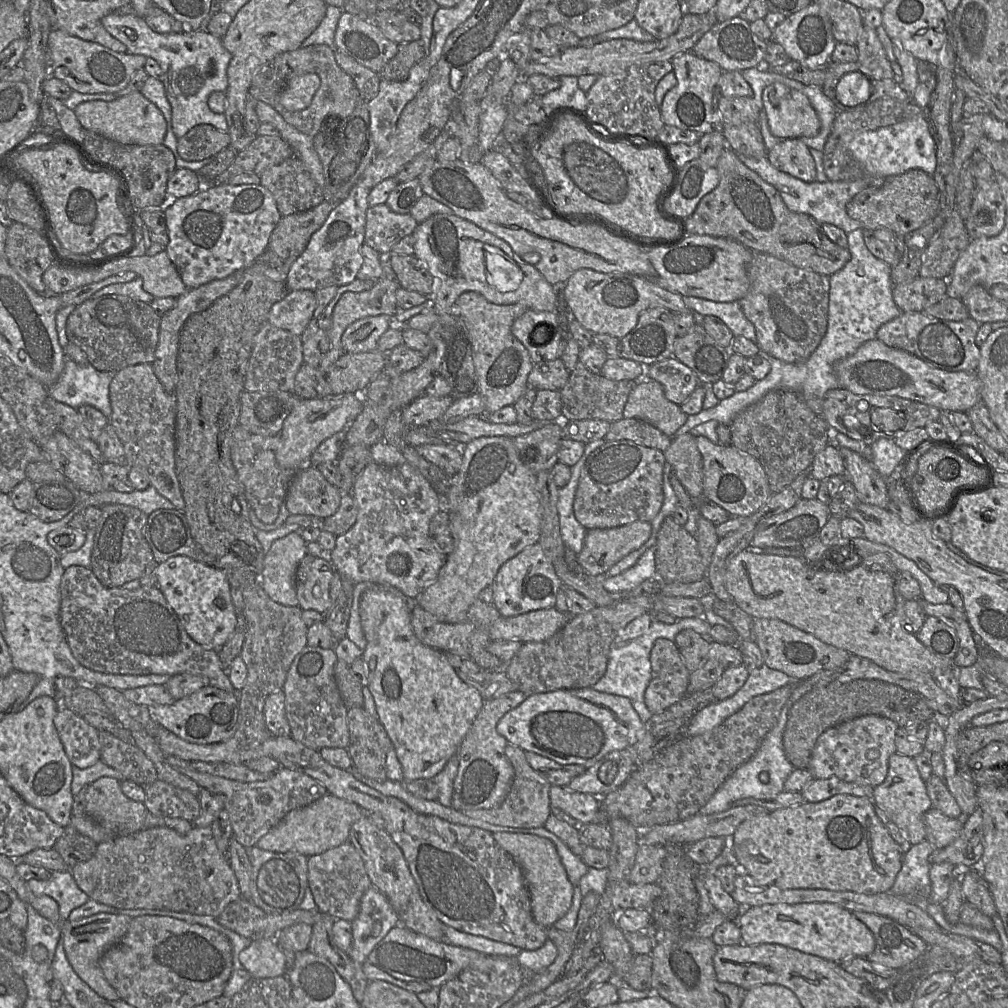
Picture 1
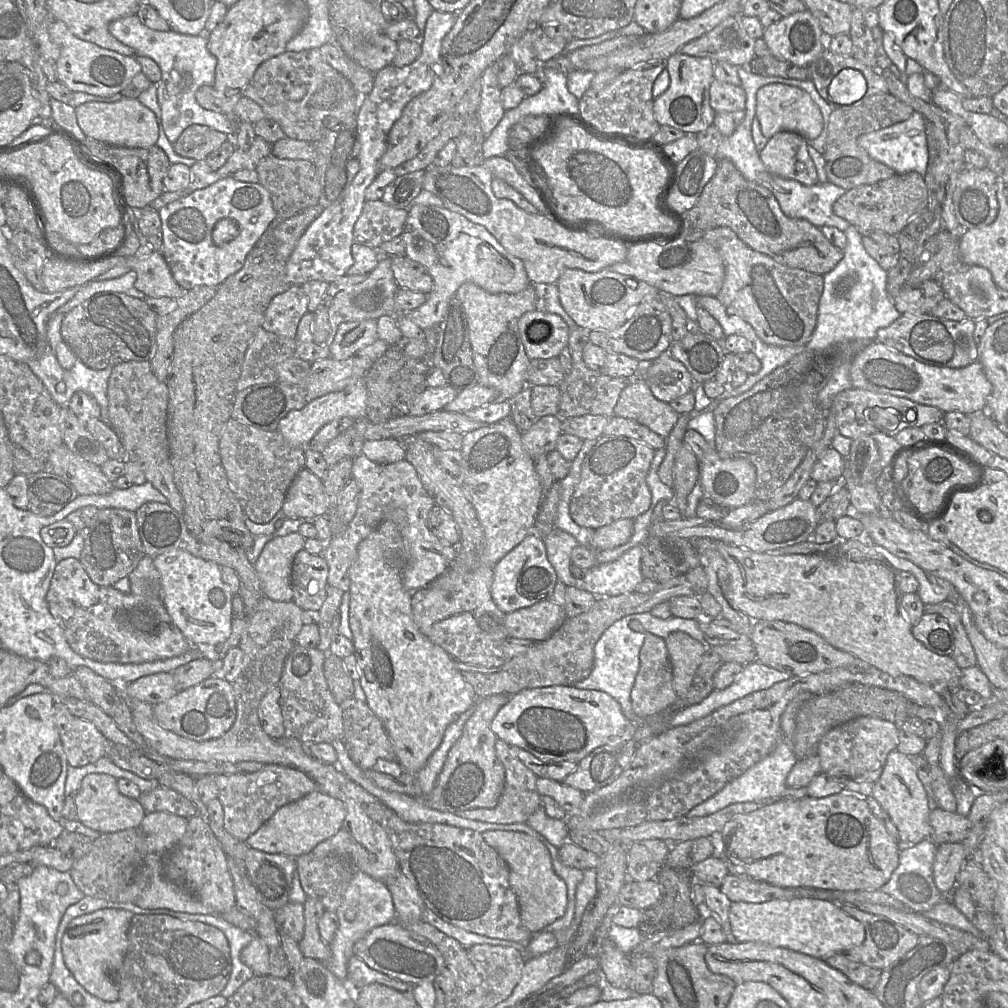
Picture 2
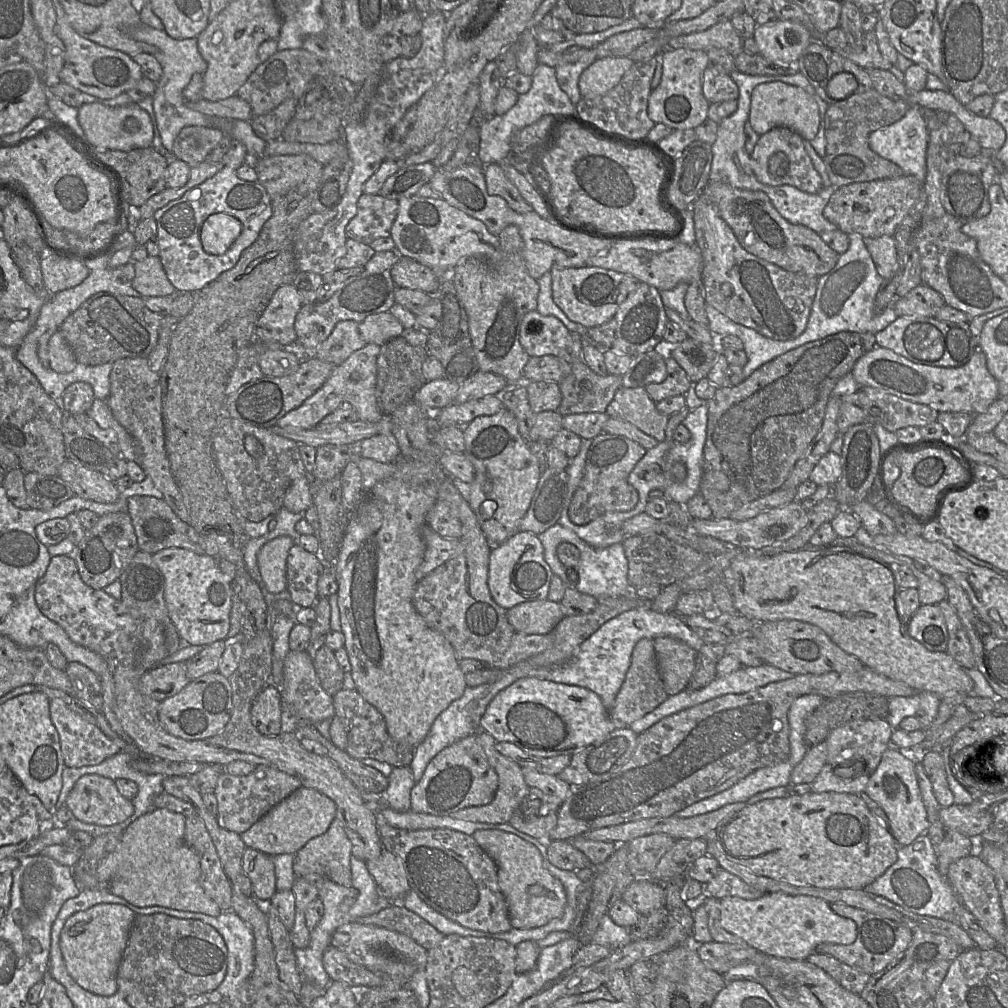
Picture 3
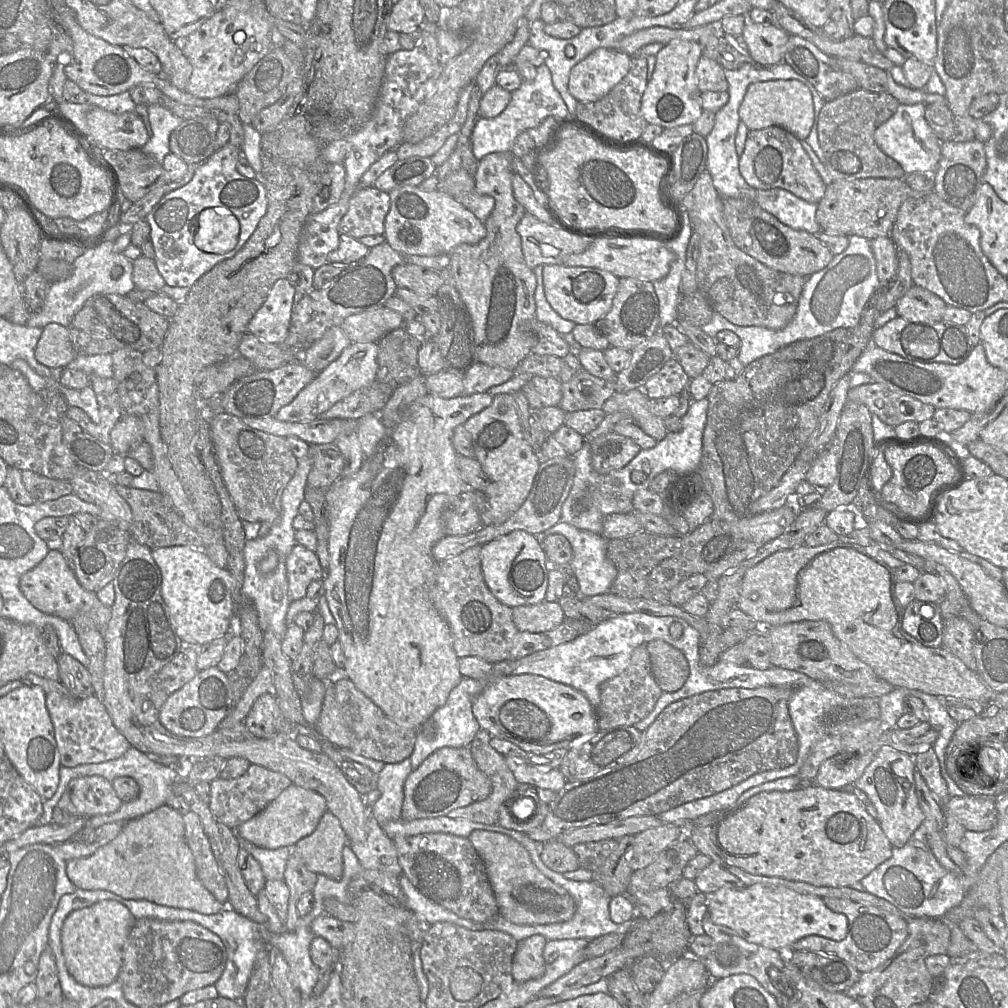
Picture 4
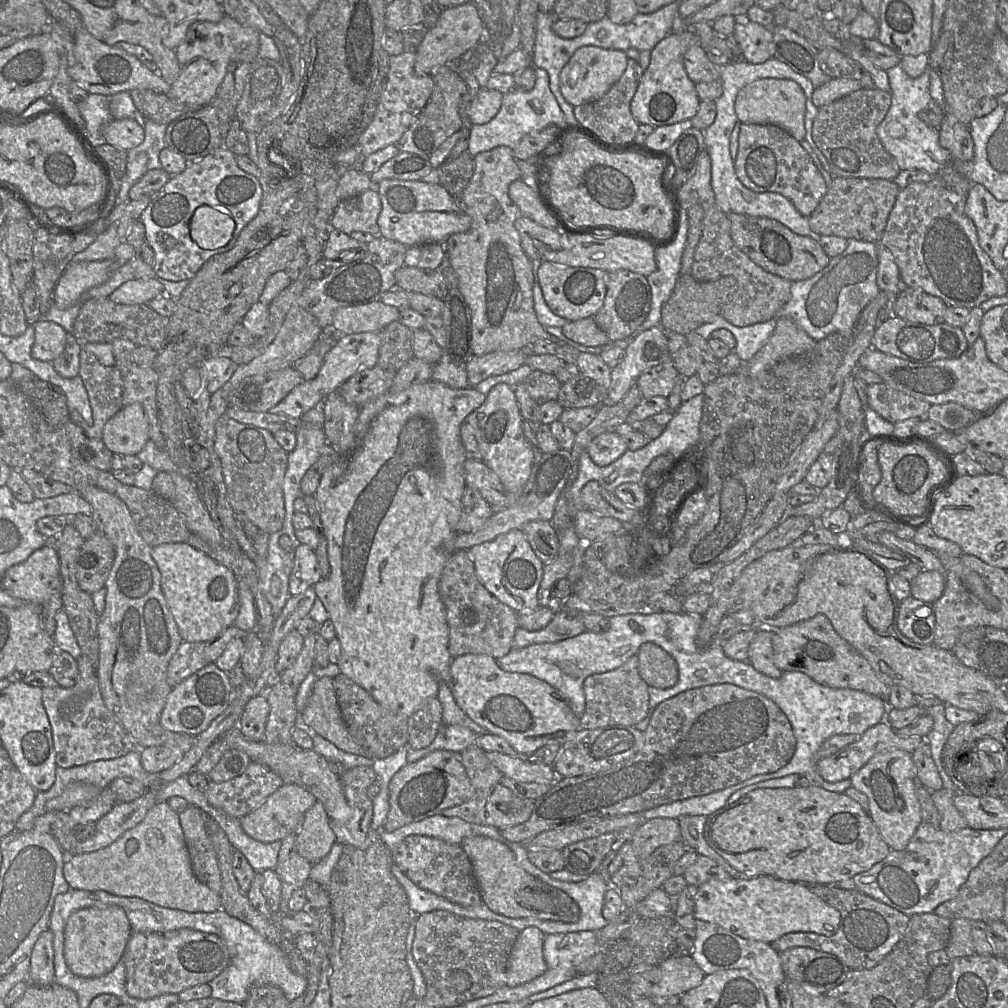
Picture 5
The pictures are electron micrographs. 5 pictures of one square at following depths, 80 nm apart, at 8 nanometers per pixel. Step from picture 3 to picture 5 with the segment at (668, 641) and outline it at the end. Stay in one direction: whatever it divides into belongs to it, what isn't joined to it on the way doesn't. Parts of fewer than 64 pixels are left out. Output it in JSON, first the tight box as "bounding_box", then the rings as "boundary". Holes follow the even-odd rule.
{"bounding_box":[638,642,678,689],"boundary":[[[653,642],[640,646],[638,672],[650,687],[668,689],[678,681],[678,666],[675,659]]]}

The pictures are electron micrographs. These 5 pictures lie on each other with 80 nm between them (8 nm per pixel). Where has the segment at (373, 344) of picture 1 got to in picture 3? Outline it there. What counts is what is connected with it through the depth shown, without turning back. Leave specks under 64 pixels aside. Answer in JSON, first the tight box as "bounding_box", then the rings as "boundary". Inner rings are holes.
{"bounding_box":[311,321,366,365],"boundary":[[[340,321],[311,356],[333,365],[339,365],[365,345],[366,343],[359,335],[356,321]]]}

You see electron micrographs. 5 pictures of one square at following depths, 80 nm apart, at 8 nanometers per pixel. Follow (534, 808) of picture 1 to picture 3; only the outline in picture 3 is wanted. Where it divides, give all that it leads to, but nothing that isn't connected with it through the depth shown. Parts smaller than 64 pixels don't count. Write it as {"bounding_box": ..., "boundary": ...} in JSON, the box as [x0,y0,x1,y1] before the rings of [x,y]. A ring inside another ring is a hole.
{"bounding_box":[450,730,530,824],"boundary":[[[480,730],[477,734],[478,743],[483,748],[487,761],[490,766],[496,771],[498,775],[498,788],[495,793],[494,799],[487,805],[471,806],[460,809],[450,814],[452,818],[461,819],[464,821],[481,822],[489,824],[502,824],[508,823],[513,816],[516,809],[519,808],[523,800],[528,796],[530,787],[526,784],[522,772],[522,767],[500,754],[495,744],[497,741],[486,731]]]}

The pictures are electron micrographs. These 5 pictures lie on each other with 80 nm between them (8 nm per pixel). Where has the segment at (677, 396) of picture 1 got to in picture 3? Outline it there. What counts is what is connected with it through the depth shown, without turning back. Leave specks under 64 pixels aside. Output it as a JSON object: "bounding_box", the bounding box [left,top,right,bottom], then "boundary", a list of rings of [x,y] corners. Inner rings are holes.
{"bounding_box":[646,353,692,402],"boundary":[[[666,353],[665,366],[667,376],[661,383],[650,383],[646,392],[654,402],[659,402],[673,396],[685,395],[692,382],[684,369]]]}

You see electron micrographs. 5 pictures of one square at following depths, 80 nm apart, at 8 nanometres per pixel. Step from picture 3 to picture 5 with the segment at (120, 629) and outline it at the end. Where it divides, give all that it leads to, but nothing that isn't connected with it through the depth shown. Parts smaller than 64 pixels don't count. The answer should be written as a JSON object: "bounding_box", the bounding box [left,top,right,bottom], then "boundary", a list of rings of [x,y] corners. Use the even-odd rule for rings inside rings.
{"bounding_box":[1,545,62,605],"boundary":[[[44,545],[35,550],[25,561],[11,566],[5,571],[1,585],[9,595],[23,600],[24,603],[41,605],[54,592],[62,589],[60,561],[56,549]]]}

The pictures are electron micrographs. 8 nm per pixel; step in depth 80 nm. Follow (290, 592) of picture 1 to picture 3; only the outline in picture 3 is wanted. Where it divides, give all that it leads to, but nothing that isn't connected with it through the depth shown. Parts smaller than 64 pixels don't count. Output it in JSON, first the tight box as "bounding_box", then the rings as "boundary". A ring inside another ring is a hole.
{"bounding_box":[258,536,295,594],"boundary":[[[279,536],[265,544],[258,553],[258,568],[269,592],[278,594],[287,589],[287,557],[295,544],[290,536]]]}

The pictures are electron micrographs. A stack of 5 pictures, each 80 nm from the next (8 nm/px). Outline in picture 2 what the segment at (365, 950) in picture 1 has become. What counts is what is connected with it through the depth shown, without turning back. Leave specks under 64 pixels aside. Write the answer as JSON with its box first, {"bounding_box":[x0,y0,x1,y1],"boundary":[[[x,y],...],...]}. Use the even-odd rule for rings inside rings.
{"bounding_box":[324,869,397,982],"boundary":[[[359,869],[354,872],[341,895],[340,901],[341,905],[335,911],[338,917],[338,928],[333,940],[329,943],[331,957],[324,963],[339,980],[345,982],[348,961],[354,956],[353,947],[355,943],[373,928],[395,922],[397,914],[391,894],[385,883],[372,878]],[[349,908],[353,908],[355,912],[355,918],[351,921],[345,919],[345,912]]]}

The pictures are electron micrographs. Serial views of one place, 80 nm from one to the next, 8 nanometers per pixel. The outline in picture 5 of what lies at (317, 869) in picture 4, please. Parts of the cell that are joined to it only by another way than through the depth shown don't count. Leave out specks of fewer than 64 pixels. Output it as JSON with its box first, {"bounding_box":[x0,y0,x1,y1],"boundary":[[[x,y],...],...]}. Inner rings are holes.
{"bounding_box":[296,801,336,864],"boundary":[[[320,801],[309,809],[296,836],[299,854],[311,864],[315,864],[328,855],[336,843],[336,836],[330,826],[330,818]]]}

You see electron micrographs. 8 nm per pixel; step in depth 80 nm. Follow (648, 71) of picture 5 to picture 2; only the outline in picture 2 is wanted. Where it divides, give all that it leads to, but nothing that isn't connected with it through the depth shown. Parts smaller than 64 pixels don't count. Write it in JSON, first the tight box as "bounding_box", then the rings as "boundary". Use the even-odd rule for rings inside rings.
{"bounding_box":[653,52,716,134],"boundary":[[[681,52],[666,60],[670,85],[653,103],[654,117],[661,126],[671,126],[685,133],[698,134],[714,124],[716,112],[710,105],[710,85],[715,79],[714,64],[709,58]]]}

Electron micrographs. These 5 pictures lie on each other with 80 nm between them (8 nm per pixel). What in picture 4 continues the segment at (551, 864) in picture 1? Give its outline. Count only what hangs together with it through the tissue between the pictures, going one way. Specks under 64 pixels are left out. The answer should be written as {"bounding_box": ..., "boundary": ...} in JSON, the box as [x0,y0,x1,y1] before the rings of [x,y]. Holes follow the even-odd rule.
{"bounding_box":[468,830,576,925],"boundary":[[[485,830],[472,831],[468,839],[484,863],[500,916],[517,925],[561,923],[574,916],[576,904],[571,895],[536,868],[519,842],[505,834]]]}

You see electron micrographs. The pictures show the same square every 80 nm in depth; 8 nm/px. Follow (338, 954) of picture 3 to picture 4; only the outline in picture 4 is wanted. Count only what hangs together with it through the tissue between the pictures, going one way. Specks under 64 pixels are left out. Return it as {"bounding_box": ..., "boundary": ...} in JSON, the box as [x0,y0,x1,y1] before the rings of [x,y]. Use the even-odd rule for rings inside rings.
{"bounding_box":[310,936,338,996],"boundary":[[[315,936],[310,945],[310,956],[319,971],[311,996],[319,996],[326,988],[332,972],[337,969],[338,952],[328,941]]]}

